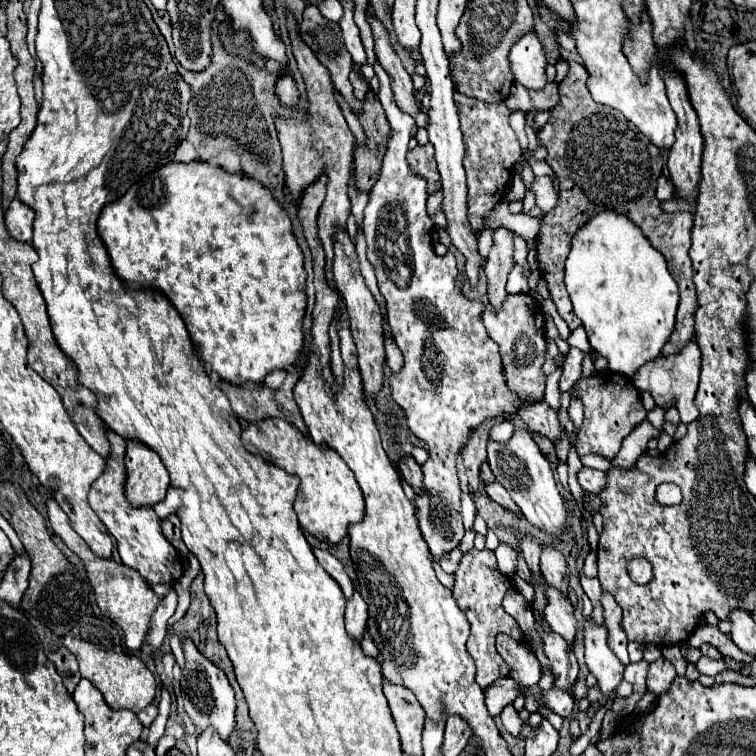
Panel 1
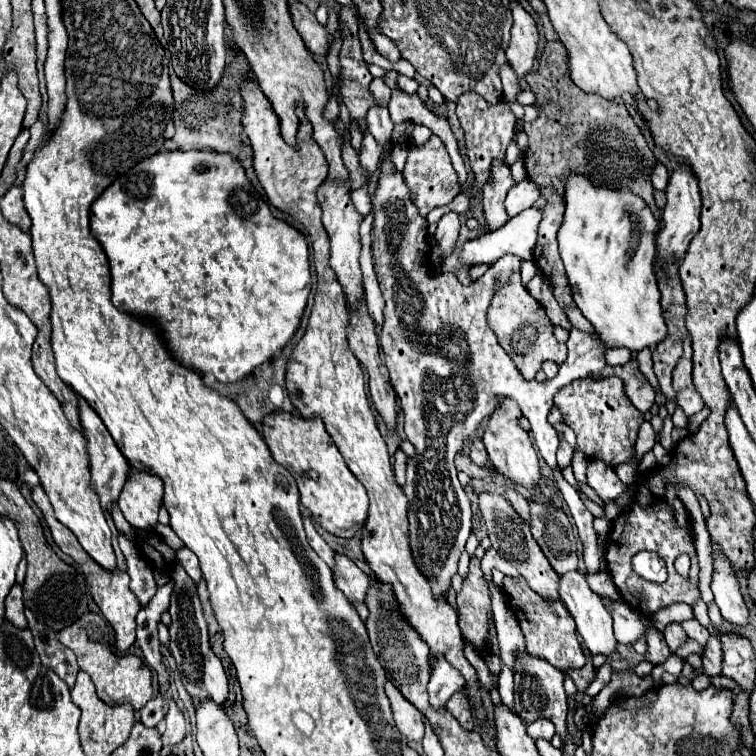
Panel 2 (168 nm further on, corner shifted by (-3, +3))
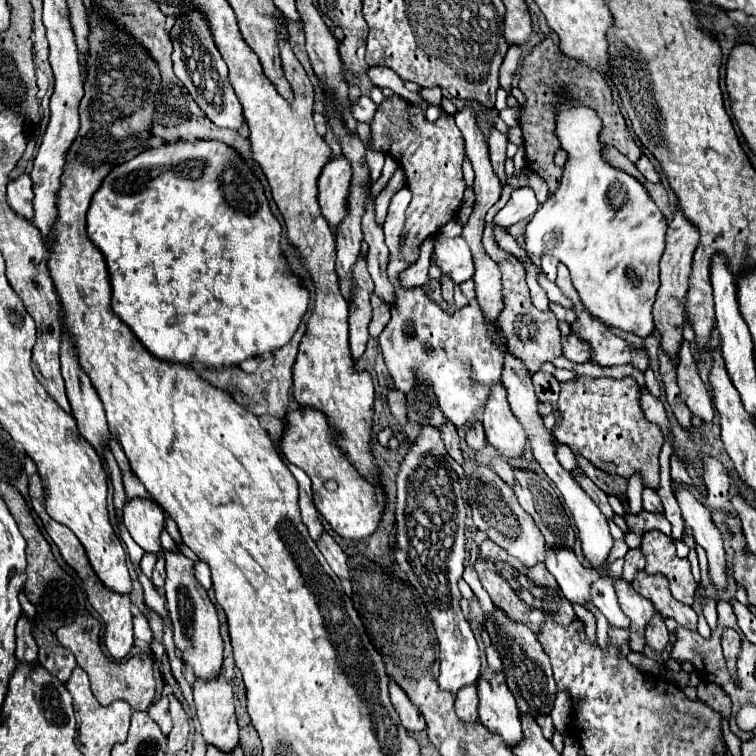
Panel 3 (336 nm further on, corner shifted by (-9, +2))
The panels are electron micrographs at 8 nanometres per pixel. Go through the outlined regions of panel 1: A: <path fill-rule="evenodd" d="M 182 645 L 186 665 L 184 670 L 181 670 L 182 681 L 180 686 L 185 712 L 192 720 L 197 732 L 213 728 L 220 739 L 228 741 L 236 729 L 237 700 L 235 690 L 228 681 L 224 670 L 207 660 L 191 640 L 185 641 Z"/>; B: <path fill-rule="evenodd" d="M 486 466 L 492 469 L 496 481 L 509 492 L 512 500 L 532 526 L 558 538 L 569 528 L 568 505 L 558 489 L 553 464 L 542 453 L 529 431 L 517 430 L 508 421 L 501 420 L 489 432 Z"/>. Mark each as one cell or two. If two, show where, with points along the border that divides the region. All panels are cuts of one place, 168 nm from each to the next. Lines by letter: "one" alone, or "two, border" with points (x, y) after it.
A: one
B: two, border (515, 429), (505, 441), (489, 441)

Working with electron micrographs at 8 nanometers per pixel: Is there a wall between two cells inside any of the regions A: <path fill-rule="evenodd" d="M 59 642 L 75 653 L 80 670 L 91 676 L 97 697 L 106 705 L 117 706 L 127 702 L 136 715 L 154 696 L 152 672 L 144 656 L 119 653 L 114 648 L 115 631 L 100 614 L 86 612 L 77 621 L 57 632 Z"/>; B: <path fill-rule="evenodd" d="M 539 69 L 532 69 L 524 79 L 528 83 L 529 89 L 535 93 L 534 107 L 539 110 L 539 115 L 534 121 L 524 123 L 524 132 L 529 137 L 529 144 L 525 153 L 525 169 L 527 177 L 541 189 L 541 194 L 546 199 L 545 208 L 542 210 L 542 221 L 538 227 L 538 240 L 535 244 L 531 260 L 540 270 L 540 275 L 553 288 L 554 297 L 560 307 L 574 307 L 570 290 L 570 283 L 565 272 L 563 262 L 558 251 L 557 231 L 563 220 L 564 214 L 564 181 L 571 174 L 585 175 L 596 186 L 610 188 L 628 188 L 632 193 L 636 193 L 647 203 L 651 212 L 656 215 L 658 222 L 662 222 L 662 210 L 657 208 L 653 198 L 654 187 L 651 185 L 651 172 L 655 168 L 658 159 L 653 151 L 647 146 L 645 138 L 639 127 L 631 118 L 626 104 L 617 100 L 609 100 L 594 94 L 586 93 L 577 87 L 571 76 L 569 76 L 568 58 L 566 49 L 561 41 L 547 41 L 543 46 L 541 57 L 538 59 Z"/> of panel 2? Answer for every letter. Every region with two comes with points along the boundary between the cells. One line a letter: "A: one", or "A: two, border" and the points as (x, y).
A: one
B: one

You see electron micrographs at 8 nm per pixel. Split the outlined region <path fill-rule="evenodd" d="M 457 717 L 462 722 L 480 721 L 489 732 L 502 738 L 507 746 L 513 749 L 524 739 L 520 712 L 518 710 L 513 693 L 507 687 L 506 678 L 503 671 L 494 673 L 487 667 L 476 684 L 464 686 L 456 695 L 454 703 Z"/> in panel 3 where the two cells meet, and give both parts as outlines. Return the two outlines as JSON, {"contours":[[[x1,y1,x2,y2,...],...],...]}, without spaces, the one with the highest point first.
{"contours":[[[487,667,476,682,478,721,489,732,502,738,513,749,524,739,520,712,513,693,507,687,503,671,494,673]],[[476,684,464,686,456,695,454,703,457,717,462,722,477,722,478,713,478,690]]]}

